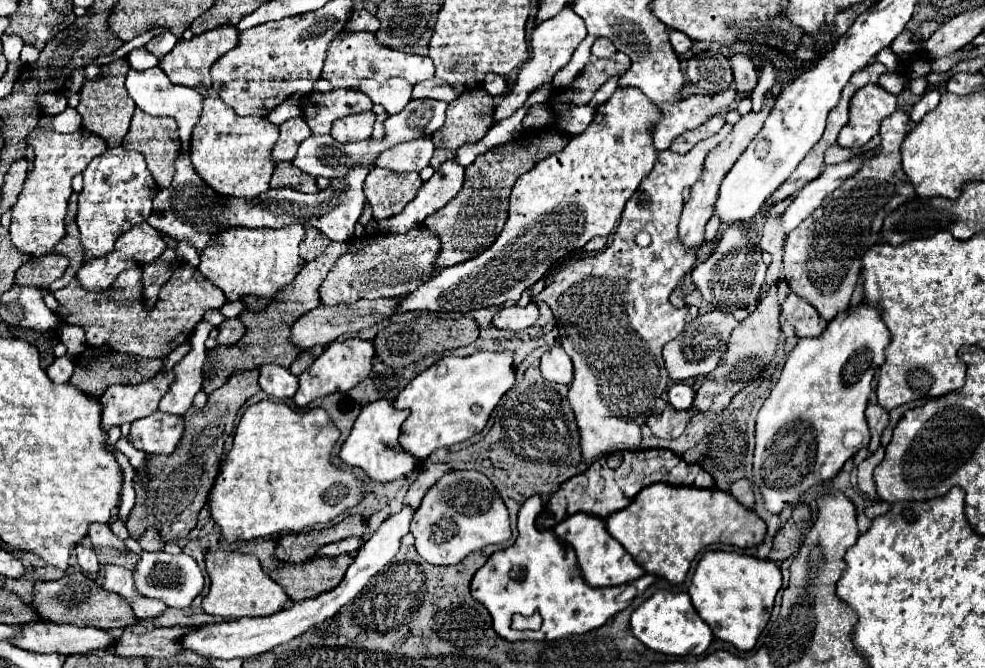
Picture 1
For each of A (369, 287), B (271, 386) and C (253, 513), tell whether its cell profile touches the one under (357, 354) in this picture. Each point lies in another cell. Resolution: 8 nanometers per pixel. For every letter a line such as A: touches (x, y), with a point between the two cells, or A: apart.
A: apart
B: touches (296, 389)
C: touches (297, 408)

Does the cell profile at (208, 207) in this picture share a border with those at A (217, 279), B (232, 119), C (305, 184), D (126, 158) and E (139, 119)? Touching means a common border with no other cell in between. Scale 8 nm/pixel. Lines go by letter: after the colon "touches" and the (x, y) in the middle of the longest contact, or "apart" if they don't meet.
A: touches (251, 227)
B: touches (216, 191)
C: touches (295, 189)
D: touches (151, 204)
E: touches (174, 172)

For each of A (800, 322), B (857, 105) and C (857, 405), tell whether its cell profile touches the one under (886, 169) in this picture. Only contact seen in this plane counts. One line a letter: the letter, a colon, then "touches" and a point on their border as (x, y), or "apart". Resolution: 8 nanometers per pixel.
A: touches (809, 303)
B: touches (884, 119)
C: touches (837, 314)

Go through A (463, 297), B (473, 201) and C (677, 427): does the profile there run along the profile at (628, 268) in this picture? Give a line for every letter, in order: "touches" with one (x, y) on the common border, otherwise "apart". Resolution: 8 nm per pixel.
A: touches (635, 190)
B: apart
C: touches (649, 416)

